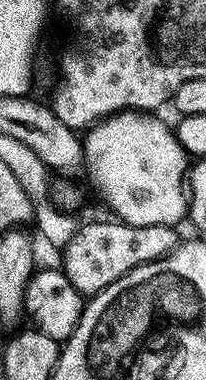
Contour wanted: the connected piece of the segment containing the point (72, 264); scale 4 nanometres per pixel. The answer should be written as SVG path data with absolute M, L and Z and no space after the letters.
M109 221L90 222L87 226L79 225L72 240L68 240L68 244L61 251L62 273L68 276L70 283L84 296L100 293L104 288L108 288L108 284L120 280L120 276L132 272L132 268L145 262L160 260L180 244L177 234L179 231L172 226L133 226L127 222Z

